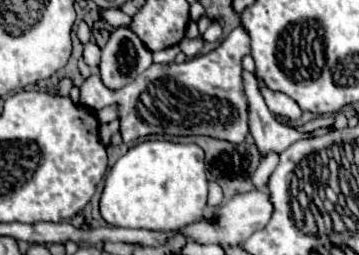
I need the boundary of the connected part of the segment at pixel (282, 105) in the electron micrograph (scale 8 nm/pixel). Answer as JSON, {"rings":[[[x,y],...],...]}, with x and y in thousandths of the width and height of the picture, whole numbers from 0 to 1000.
{"rings":[[[735,345],[730,376],[735,376],[735,392],[741,392],[758,447],[786,447],[786,455],[797,455],[808,471],[830,471],[847,447],[841,424],[808,376],[797,376],[786,361],[763,361],[752,345]]]}

